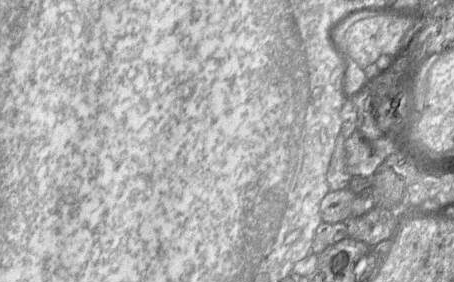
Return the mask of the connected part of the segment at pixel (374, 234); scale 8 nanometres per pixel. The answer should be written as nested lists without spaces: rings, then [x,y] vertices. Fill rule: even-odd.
[[[374,207],[358,217],[349,217],[345,222],[347,236],[374,247],[393,238],[394,209]]]

